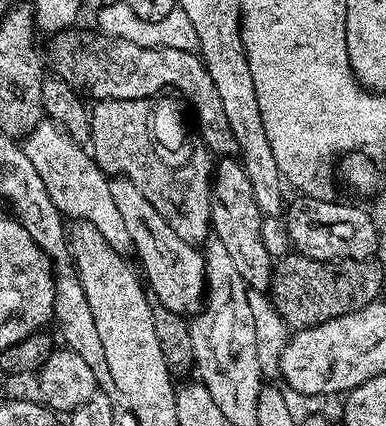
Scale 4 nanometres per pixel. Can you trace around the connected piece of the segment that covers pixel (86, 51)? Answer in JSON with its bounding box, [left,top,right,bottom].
[66,36,239,155]

